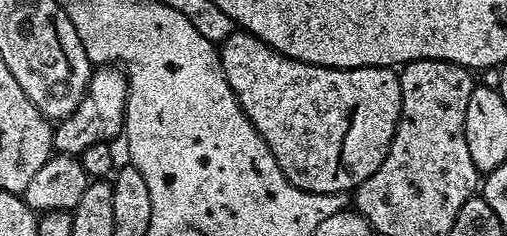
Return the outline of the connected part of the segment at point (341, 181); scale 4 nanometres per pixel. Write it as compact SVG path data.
M235 31L219 46L224 78L230 83L242 111L262 135L278 167L294 187L311 193L347 194L370 179L394 139L402 111L402 91L397 70L392 67L370 69L331 69L290 59L271 49L252 33Z

